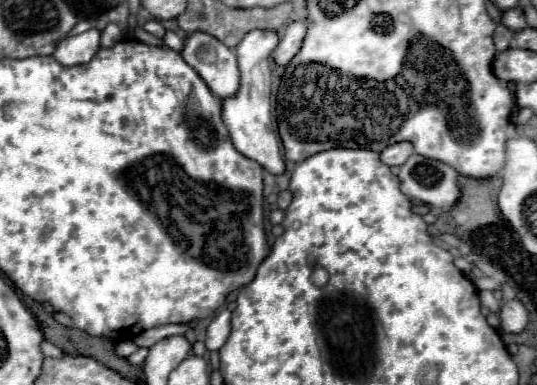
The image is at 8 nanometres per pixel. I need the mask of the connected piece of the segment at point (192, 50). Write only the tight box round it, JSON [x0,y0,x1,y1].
[182,33,240,99]

